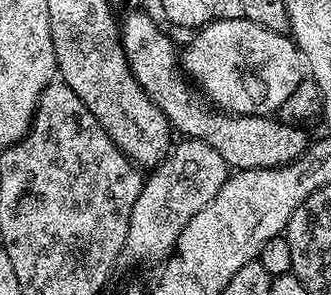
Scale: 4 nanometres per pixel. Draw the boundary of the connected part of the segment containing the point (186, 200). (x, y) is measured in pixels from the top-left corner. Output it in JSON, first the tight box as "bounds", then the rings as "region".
{"bounds":[119,138,229,267],"region":[[[197,138],[177,141],[168,157],[163,158],[145,177],[142,192],[138,200],[134,200],[134,212],[130,212],[130,228],[119,256],[119,267],[165,261],[176,246],[182,228],[186,228],[191,218],[202,212],[214,196],[218,196],[218,188],[226,184],[229,173],[226,160],[222,160],[210,144]]]}

